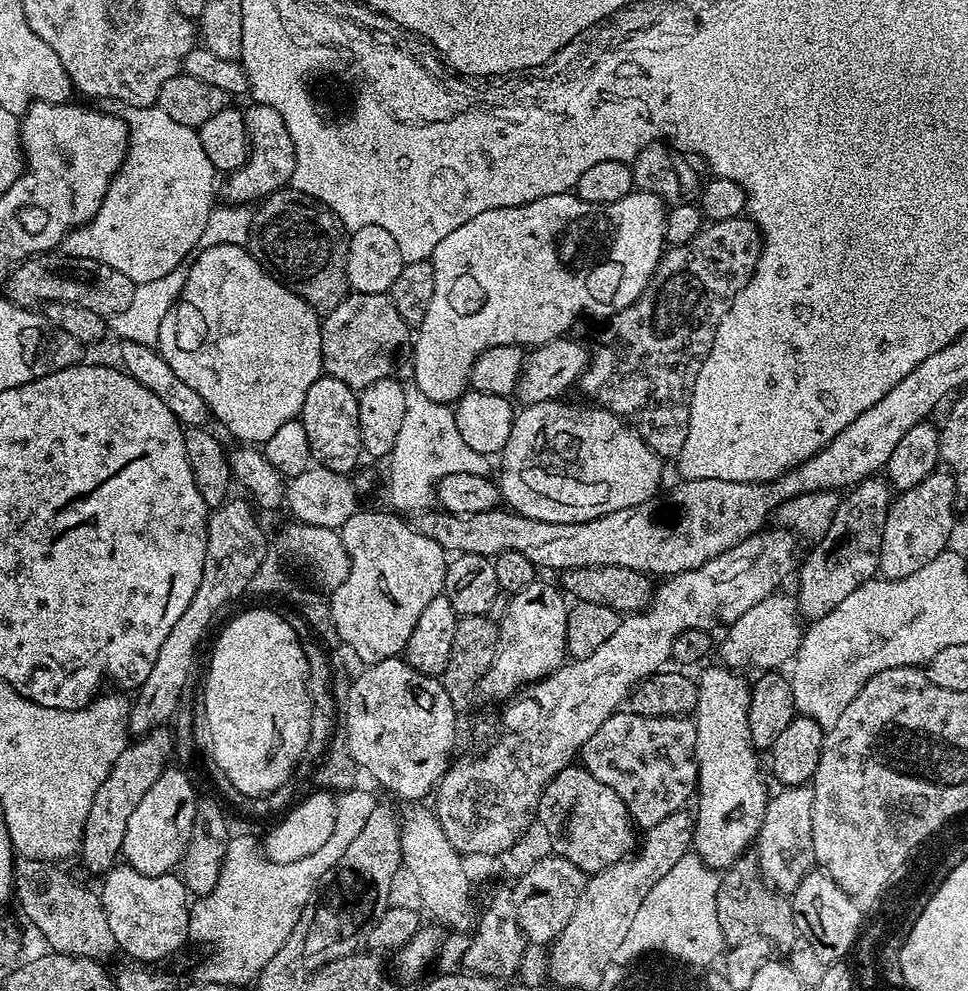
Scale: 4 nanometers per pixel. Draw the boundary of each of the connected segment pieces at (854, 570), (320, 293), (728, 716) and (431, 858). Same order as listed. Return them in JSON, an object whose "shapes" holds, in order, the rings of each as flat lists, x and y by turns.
{"shapes":[[[869,478,855,485,845,496,848,497,837,503,832,521,823,529,824,537,798,564,800,585,794,591,794,599,801,617,808,622,830,614,846,594,873,579,880,567,882,530,886,530,886,514,894,499,893,489,887,479]],[[284,194,267,197,252,217,250,251,295,296,301,296,316,313,327,314,350,292,347,282,349,237,345,225,331,212,312,202,303,203,287,200]],[[715,667,706,669,696,680,698,702,694,719,698,795,694,800,696,814,691,847,705,864,723,870,753,847,760,835,770,791,764,785,760,760,756,757,759,755,750,738,748,711,752,689,749,681,744,681,739,671]],[[407,803,401,813,400,857,403,871,412,878,416,892,424,903,423,911,464,932,473,927,472,885,462,869,462,856,446,837,435,813,423,803]]]}

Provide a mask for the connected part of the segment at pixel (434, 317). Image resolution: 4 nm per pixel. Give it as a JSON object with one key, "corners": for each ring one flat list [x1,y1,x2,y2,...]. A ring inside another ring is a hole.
{"corners":[[634,190,626,198,613,204,595,205,585,200,578,200,571,191,567,191,562,194,550,194,546,198,538,198,534,202,517,208,486,210,486,214,478,214,478,218,470,218,470,222,458,226,458,230,446,234,446,238,442,238,442,242,434,246,434,254,430,261,434,270,434,298,430,298,430,310,426,310,426,318,422,320,414,336,416,349,412,352,412,372,416,375,416,380,414,380,416,389,434,402,449,406,455,405,469,387,474,362,486,350,494,346,510,346,511,344,517,346,548,344,552,340,559,340,565,334,571,333,568,331,575,326,579,316,611,318,617,312,626,310,638,297,648,291,650,281,656,275,656,268,666,251,664,230,667,218,668,213,664,200,649,192]]}

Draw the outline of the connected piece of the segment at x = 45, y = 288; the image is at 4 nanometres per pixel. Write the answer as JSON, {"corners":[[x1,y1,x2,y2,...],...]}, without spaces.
{"corners":[[24,262,12,269,6,281,6,295,17,308,39,309,53,302,72,304,75,308,90,310,98,316,119,317,134,301,137,285,124,274,112,268,93,267,92,276,71,276,68,272,55,272,44,264]]}

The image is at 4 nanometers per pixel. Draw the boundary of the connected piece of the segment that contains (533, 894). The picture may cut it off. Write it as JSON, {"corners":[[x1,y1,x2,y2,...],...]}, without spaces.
{"corners":[[553,854,535,862,515,881,516,889,511,889,510,895,516,904,518,924,531,945,548,946,560,936,570,922,585,881,586,873,582,869,566,858]]}

